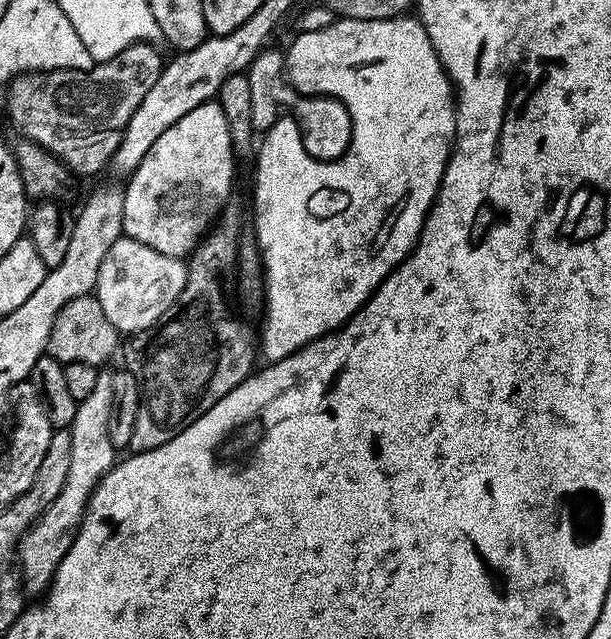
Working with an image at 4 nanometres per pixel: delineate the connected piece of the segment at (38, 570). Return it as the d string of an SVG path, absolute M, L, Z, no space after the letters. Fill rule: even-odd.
M100 371L98 381L94 381L94 393L76 404L74 421L70 428L70 474L66 476L66 485L54 501L40 515L40 519L20 538L18 548L18 570L25 596L40 597L47 592L54 573L66 557L70 545L76 539L80 522L84 519L84 510L88 507L94 489L100 479L117 462L118 448L110 441L110 404L114 402L112 392L112 371Z

